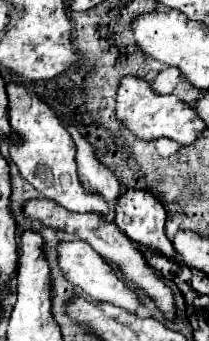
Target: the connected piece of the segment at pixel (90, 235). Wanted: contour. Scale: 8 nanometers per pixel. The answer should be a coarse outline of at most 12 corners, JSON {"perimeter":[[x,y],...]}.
{"perimeter":[[28,200],[24,214],[88,242],[150,296],[178,318],[172,288],[156,276],[142,248],[96,212],[70,212]]}

